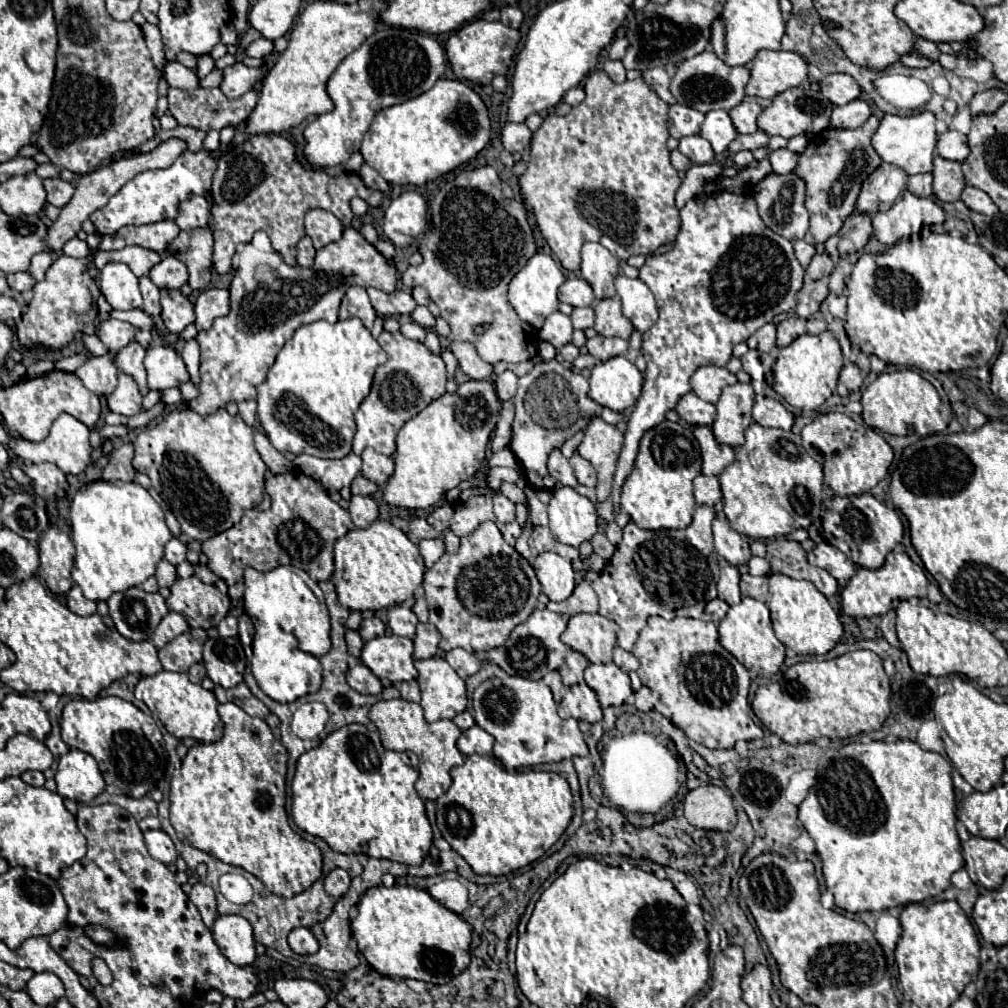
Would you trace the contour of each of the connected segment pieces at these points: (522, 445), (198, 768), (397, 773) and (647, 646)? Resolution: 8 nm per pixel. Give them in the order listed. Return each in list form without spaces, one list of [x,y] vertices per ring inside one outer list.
[[[557,360],[535,364],[531,372],[519,378],[519,390],[513,398],[515,420],[511,452],[517,456],[521,470],[529,480],[527,484],[533,490],[553,490],[557,486],[555,478],[551,478],[547,470],[551,450],[563,446],[565,440],[573,438],[579,430],[585,430],[591,418],[601,414],[601,406],[595,404],[587,392],[587,380]]]
[[[227,702],[219,706],[219,716],[225,722],[225,732],[219,742],[197,744],[189,748],[179,770],[171,780],[171,824],[183,844],[203,850],[225,864],[245,868],[257,876],[265,888],[281,898],[293,898],[307,890],[319,876],[323,858],[319,848],[289,828],[285,812],[285,774],[289,754],[285,746],[271,734],[261,718],[253,718],[239,706]]]
[[[351,724],[331,732],[317,748],[305,752],[297,762],[291,796],[291,816],[297,828],[325,840],[341,854],[367,854],[371,858],[419,866],[431,848],[433,830],[425,814],[423,798],[415,790],[419,772],[413,758],[417,758],[413,752],[385,750],[379,734],[363,724]]]
[[[651,616],[647,620],[647,626],[639,632],[633,654],[641,662],[637,674],[643,686],[659,692],[661,702],[667,706],[667,708],[659,708],[659,712],[667,716],[677,728],[681,728],[689,740],[695,740],[705,748],[725,750],[725,748],[733,748],[737,740],[763,738],[761,726],[751,718],[754,713],[747,700],[751,676],[747,668],[719,644],[715,622],[703,622],[703,620],[681,618],[681,616],[673,620]]]

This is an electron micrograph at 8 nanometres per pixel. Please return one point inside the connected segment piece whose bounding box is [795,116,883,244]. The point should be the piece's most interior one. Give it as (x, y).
(836, 162)

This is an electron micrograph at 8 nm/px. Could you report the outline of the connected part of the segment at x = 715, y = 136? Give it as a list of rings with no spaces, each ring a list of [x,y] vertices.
[[[725,110],[707,112],[703,128],[701,128],[701,136],[711,142],[715,152],[725,152],[727,146],[737,138],[737,130],[731,122],[729,112]]]

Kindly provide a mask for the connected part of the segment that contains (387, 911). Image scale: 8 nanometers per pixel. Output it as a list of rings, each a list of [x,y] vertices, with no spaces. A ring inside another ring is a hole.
[[[369,888],[359,900],[359,912],[351,922],[351,930],[359,952],[383,976],[447,984],[469,966],[471,926],[421,888]]]

